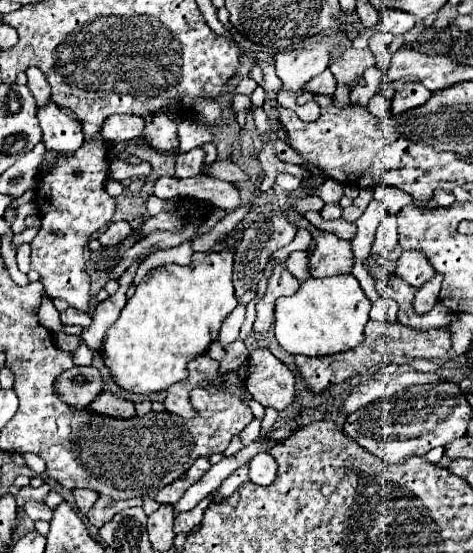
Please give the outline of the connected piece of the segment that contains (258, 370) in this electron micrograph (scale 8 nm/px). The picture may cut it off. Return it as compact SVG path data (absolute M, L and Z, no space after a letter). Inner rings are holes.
M265 347L249 351L255 371L247 375L245 389L263 405L283 411L293 401L295 377L293 373Z

